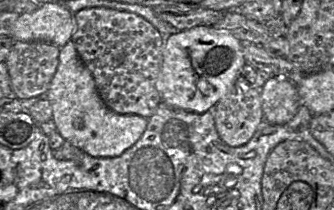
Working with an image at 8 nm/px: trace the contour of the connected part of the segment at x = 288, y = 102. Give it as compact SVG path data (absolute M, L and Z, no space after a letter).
M270 77L260 92L264 120L270 124L286 124L301 104L296 85L283 77Z

